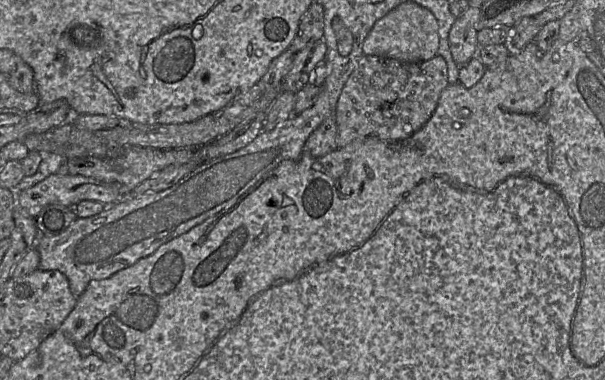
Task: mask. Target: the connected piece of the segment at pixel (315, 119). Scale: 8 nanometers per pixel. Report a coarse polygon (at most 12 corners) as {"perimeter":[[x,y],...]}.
{"perimeter":[[310,108],[168,189],[39,235],[80,297],[241,201],[330,116]]}

